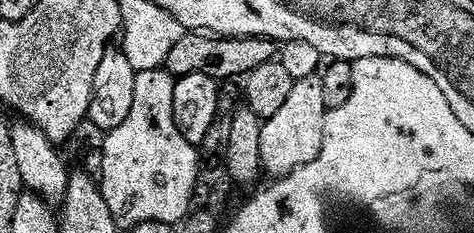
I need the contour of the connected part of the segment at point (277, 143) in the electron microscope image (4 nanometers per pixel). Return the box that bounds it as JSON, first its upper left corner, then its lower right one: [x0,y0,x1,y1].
[262,78,325,177]

